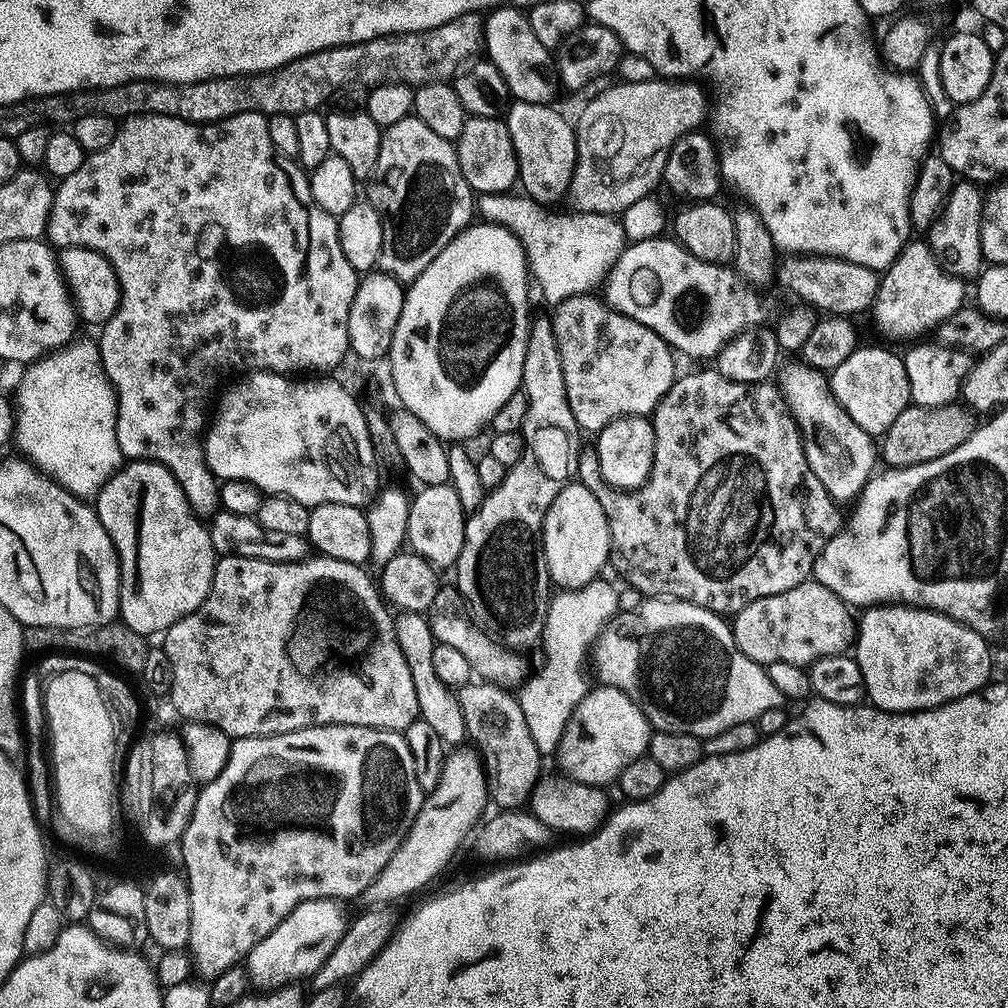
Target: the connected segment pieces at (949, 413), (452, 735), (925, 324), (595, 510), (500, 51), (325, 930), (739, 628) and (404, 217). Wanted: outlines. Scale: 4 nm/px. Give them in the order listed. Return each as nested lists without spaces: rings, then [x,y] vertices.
[[[960,402],[943,404],[937,408],[924,408],[920,404],[912,404],[890,425],[882,437],[882,460],[885,465],[894,468],[905,468],[922,462],[930,462],[934,458],[942,458],[942,454],[950,454],[978,427],[978,420],[971,408]]]
[[[400,612],[394,620],[398,646],[402,646],[402,654],[406,658],[406,666],[410,666],[410,674],[414,678],[414,690],[418,694],[420,707],[419,719],[430,722],[430,727],[438,733],[445,745],[460,746],[465,743],[464,715],[460,709],[457,693],[448,688],[434,674],[434,646],[437,644],[432,635],[431,623],[422,612]]]
[[[909,242],[904,245],[896,261],[880,278],[880,292],[870,309],[876,328],[892,340],[915,341],[923,332],[930,333],[952,315],[959,312],[964,300],[965,281],[956,279],[941,266],[927,243]]]
[[[569,482],[554,498],[542,533],[549,581],[557,589],[581,588],[597,579],[610,560],[610,526],[598,498],[579,482]]]
[[[497,6],[487,16],[488,22],[486,20],[482,26],[482,44],[486,49],[487,59],[502,74],[509,93],[516,100],[547,105],[551,101],[552,84],[544,73],[544,67],[548,64],[550,52],[542,46],[542,42],[538,42],[534,30],[528,24],[527,15],[516,8]]]
[[[307,900],[290,913],[270,934],[259,937],[246,957],[247,979],[258,990],[275,990],[312,978],[344,937],[346,919],[334,900]]]
[[[805,582],[786,590],[782,594],[774,594],[766,598],[758,598],[750,602],[742,611],[737,612],[731,621],[732,633],[736,638],[736,645],[754,662],[765,666],[774,662],[790,662],[801,666],[811,666],[816,661],[827,656],[838,656],[844,648],[854,640],[854,616],[850,613],[849,605],[839,596],[833,594],[829,588],[815,582]]]
[[[415,114],[383,129],[378,166],[366,187],[367,203],[376,207],[384,223],[384,249],[380,255],[379,271],[388,272],[401,282],[417,280],[422,270],[426,270],[426,266],[438,258],[440,251],[474,220],[474,193],[466,178],[462,178],[455,143],[446,138],[438,138],[438,134],[434,134],[434,130],[430,130],[430,126],[426,126],[426,122],[419,120]]]

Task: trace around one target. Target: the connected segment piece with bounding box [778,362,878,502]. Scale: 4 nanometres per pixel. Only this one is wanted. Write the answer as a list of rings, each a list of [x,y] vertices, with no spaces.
[[[807,362],[788,364],[779,373],[778,387],[784,393],[796,427],[799,428],[804,441],[804,453],[808,459],[810,470],[826,486],[833,500],[843,502],[855,501],[863,492],[868,480],[874,474],[878,464],[878,448],[874,438],[841,406],[838,398],[832,392],[829,377],[821,369],[812,367]]]

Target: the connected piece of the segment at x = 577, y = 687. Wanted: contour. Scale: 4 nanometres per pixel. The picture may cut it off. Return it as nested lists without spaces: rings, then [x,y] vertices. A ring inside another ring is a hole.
[[[552,652],[548,656],[542,670],[537,676],[531,676],[519,689],[518,699],[520,709],[526,718],[526,726],[530,726],[530,734],[541,754],[555,753],[560,744],[560,735],[568,725],[568,719],[574,709],[580,705],[584,697],[581,679],[585,653],[581,652]]]

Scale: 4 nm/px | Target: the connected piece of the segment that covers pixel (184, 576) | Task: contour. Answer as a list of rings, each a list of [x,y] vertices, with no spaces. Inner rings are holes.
[[[134,460],[125,463],[96,493],[94,507],[96,515],[99,516],[102,526],[106,530],[106,534],[110,534],[112,545],[116,547],[116,558],[120,561],[120,611],[118,616],[124,625],[140,636],[148,638],[151,637],[151,632],[157,632],[157,634],[167,632],[170,626],[174,626],[182,618],[186,618],[191,612],[198,610],[202,606],[202,602],[208,597],[208,591],[212,585],[218,554],[212,545],[211,531],[205,525],[204,528],[200,525],[203,524],[201,517],[197,516],[188,505],[188,500],[184,497],[184,491],[180,488],[180,483],[176,481],[169,468],[161,464],[155,464],[152,460]]]

